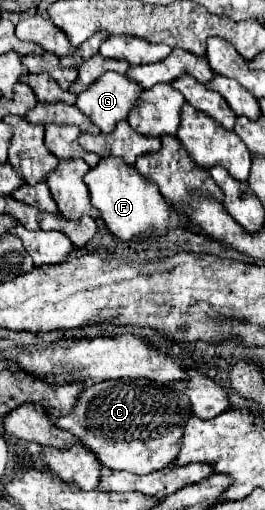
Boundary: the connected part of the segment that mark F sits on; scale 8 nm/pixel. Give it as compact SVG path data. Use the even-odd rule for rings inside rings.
M109 156L109 160L99 160L97 166L89 168L85 184L89 186L93 206L101 212L107 228L119 240L143 240L149 234L165 236L167 220L171 216L169 202L157 192L157 186L151 180L137 172L137 168L129 168L123 160L113 160Z

